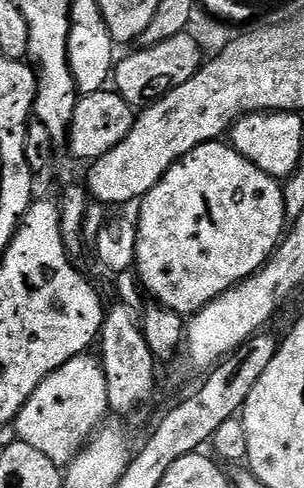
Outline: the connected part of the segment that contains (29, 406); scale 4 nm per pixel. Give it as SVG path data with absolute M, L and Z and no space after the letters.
M81 354L57 368L43 383L39 383L39 387L35 387L31 399L27 399L17 416L17 439L27 443L27 447L35 447L35 451L46 455L63 469L84 450L109 410L107 381L101 362L96 356Z

